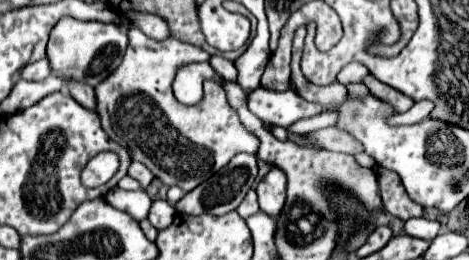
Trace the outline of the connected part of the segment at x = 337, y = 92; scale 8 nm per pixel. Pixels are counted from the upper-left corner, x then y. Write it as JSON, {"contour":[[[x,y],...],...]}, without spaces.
{"contour":[[[303,38],[293,40],[293,60],[291,60],[291,82],[302,98],[309,102],[321,104],[326,111],[335,112],[346,97],[347,89],[339,82],[318,86],[314,85],[301,72],[301,54],[303,52]]]}

